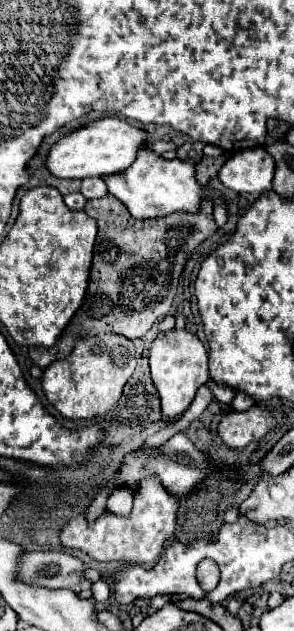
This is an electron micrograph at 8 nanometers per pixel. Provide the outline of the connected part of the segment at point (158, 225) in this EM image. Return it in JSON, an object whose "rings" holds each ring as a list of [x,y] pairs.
{"rings":[[[107,194],[99,200],[87,200],[85,214],[95,218],[99,226],[87,294],[53,348],[33,346],[29,350],[33,364],[39,368],[67,358],[75,340],[83,336],[101,332],[121,334],[129,340],[145,336],[153,324],[169,314],[187,256],[217,230],[213,206],[207,198],[201,200],[197,212],[175,212],[163,218],[137,220],[127,214],[127,208],[117,198]]]}

